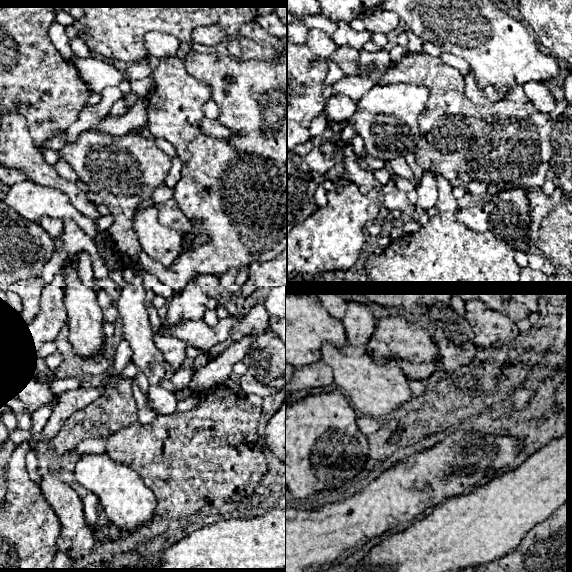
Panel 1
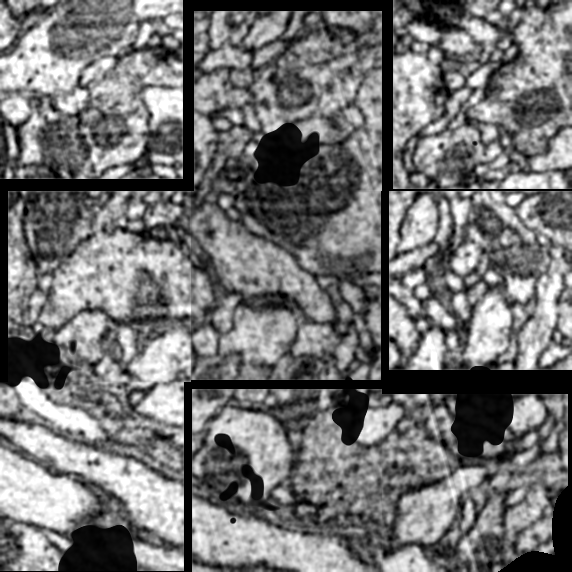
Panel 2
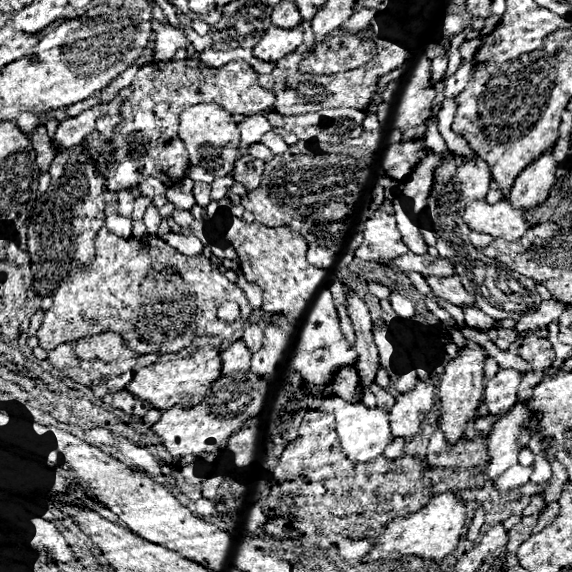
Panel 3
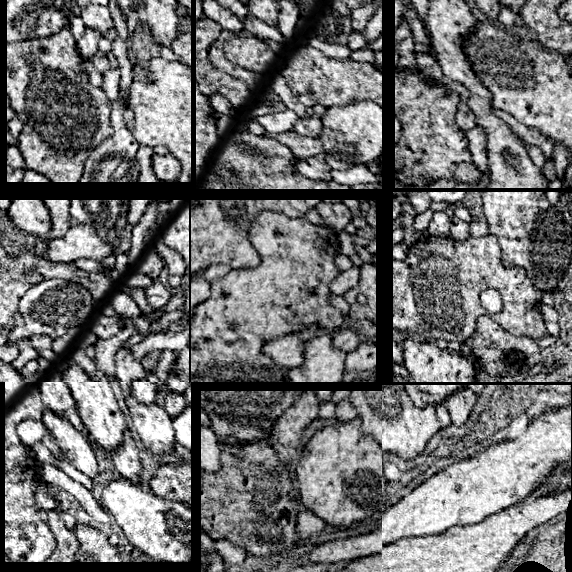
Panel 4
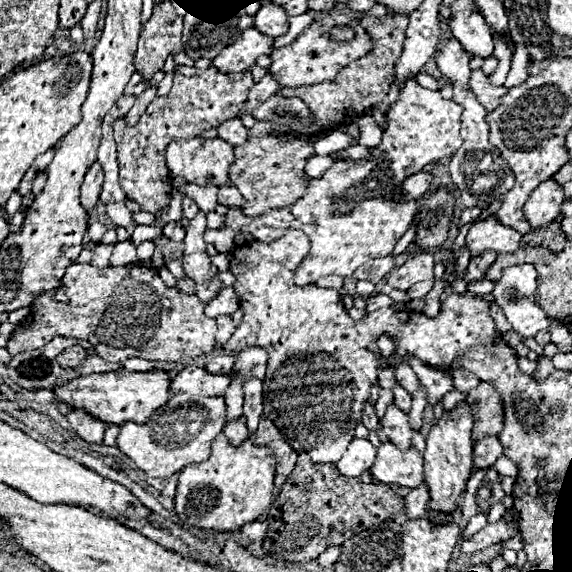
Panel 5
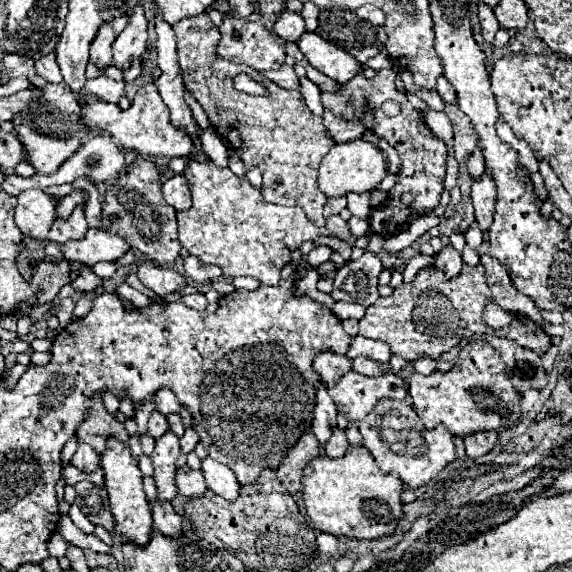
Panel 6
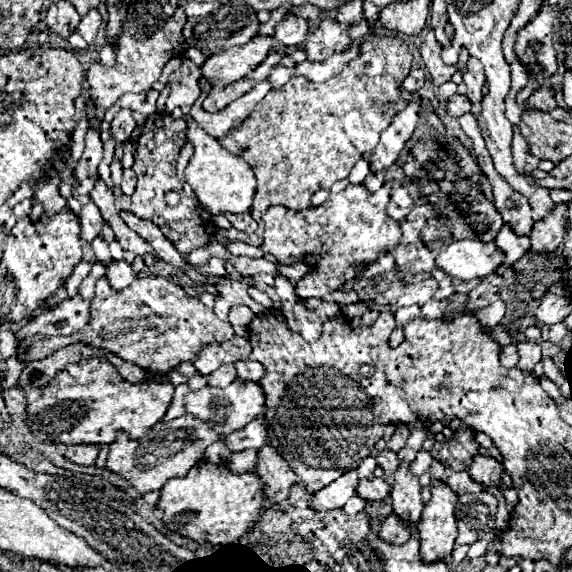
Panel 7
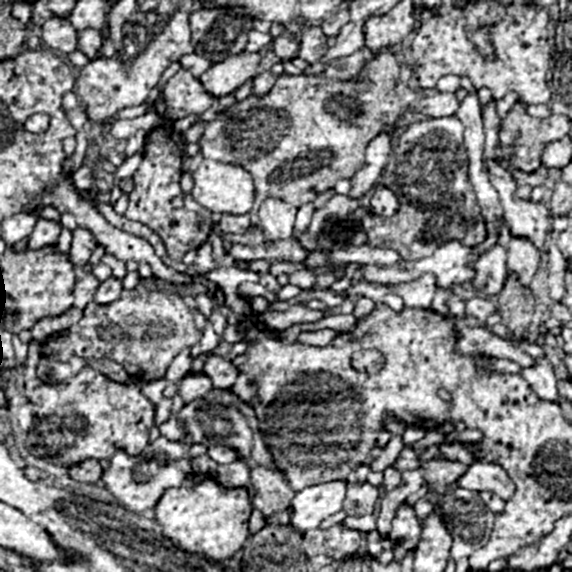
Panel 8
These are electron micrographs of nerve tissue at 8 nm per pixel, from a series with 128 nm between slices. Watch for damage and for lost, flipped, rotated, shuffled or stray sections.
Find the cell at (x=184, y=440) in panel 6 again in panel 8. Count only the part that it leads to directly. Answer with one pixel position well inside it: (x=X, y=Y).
(x=392, y=477)

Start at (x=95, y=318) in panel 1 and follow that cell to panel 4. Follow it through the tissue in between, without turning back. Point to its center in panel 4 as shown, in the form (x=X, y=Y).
(x=102, y=417)

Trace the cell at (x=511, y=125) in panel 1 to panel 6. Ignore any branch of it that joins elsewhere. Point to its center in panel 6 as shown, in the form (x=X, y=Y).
(x=423, y=157)

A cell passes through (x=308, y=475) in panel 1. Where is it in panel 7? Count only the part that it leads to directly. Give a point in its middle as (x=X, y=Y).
(x=208, y=505)

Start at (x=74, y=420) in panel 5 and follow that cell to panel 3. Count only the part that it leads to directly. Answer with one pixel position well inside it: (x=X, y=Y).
(x=119, y=399)

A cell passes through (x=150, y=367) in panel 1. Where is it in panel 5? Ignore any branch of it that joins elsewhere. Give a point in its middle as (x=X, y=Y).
(x=403, y=467)

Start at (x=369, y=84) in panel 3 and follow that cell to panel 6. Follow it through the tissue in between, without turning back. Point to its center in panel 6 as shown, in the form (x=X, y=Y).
(x=241, y=41)

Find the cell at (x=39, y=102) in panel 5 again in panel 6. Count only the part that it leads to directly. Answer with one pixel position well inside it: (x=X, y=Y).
(x=548, y=103)

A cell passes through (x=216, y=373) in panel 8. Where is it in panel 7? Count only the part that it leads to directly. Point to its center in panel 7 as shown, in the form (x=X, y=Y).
(x=250, y=371)

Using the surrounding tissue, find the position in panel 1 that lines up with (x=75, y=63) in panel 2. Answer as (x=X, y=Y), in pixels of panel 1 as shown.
(x=484, y=67)

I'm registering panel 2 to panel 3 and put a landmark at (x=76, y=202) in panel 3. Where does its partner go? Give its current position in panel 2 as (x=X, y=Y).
(x=57, y=207)

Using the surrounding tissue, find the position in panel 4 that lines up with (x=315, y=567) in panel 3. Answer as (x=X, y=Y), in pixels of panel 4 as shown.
(x=246, y=556)

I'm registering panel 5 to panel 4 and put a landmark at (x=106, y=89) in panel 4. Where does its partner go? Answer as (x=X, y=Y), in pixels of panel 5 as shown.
(x=487, y=94)

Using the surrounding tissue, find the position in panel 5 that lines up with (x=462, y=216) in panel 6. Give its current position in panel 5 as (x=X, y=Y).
(x=106, y=225)

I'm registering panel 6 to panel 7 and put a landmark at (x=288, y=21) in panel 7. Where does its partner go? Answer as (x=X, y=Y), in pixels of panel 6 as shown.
(x=291, y=26)

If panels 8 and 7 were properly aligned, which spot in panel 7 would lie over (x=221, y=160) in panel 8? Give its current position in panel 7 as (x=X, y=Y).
(x=220, y=163)

